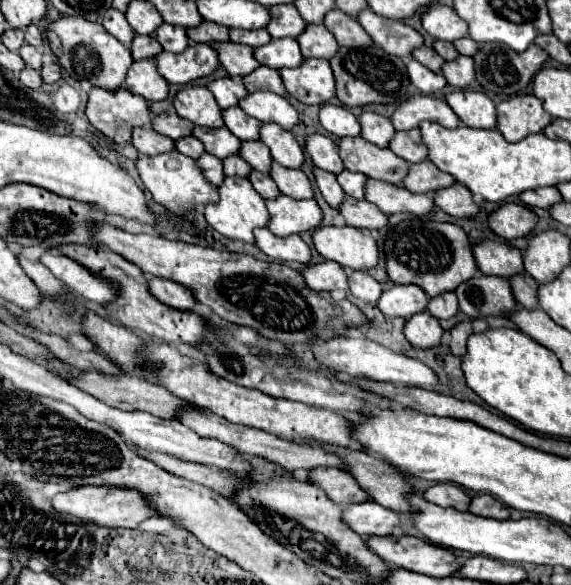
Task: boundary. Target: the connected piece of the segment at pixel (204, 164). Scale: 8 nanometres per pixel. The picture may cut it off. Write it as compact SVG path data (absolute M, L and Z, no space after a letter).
M203 153L197 161L197 167L201 169L201 173L203 173L203 177L211 183L211 185L221 185L223 183L223 179L225 179L225 175L223 175L223 165L221 165L221 161L217 159L217 157L211 157L209 153Z

